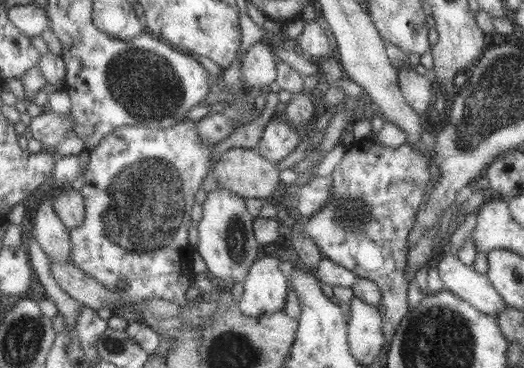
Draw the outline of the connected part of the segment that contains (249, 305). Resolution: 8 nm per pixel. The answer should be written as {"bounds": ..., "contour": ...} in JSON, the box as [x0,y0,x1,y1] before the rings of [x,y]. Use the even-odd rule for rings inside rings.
{"bounds":[239,255,292,317],"contour":[[[264,255],[253,266],[245,285],[239,309],[253,317],[274,314],[286,309],[292,287],[291,279],[281,269],[281,259]]]}

